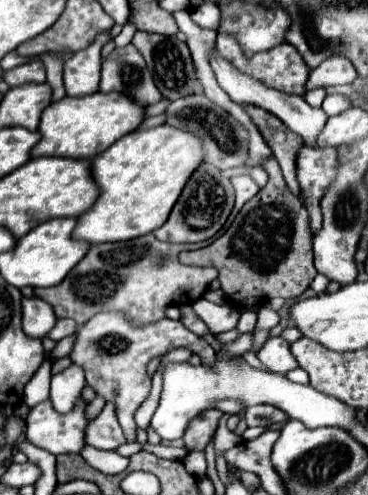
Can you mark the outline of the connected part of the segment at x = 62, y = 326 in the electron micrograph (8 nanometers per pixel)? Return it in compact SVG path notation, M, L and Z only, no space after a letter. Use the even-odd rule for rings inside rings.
M58 320L56 322L56 326L46 334L48 338L52 338L54 342L58 342L58 340L62 340L62 338L66 338L66 336L72 336L74 332L76 332L76 322L70 322L70 320Z

